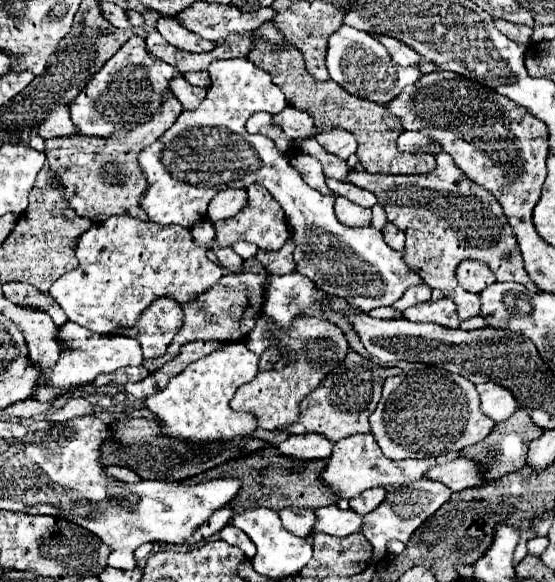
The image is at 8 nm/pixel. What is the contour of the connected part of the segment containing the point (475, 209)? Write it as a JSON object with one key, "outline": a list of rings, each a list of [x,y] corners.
{"outline":[[[440,152],[436,156],[438,166],[428,174],[418,176],[394,176],[394,174],[368,174],[352,170],[346,182],[356,184],[376,194],[378,204],[386,210],[388,220],[394,222],[406,234],[404,262],[414,270],[430,288],[440,288],[444,296],[458,304],[460,320],[468,320],[480,314],[480,298],[462,290],[456,282],[456,266],[466,260],[482,260],[488,264],[498,282],[518,282],[530,292],[536,292],[536,284],[524,270],[522,254],[514,232],[502,212],[502,206],[490,192],[478,188],[472,180],[466,180],[454,166],[452,156]]]}

